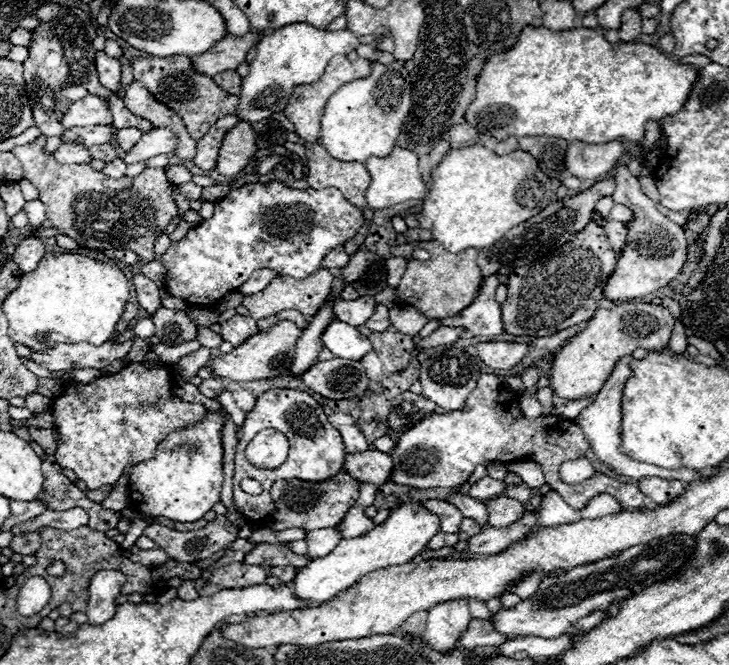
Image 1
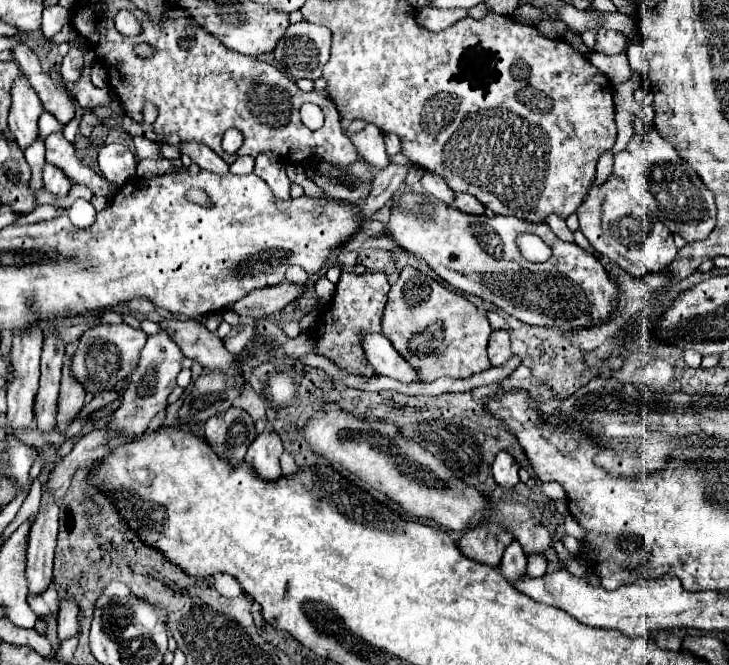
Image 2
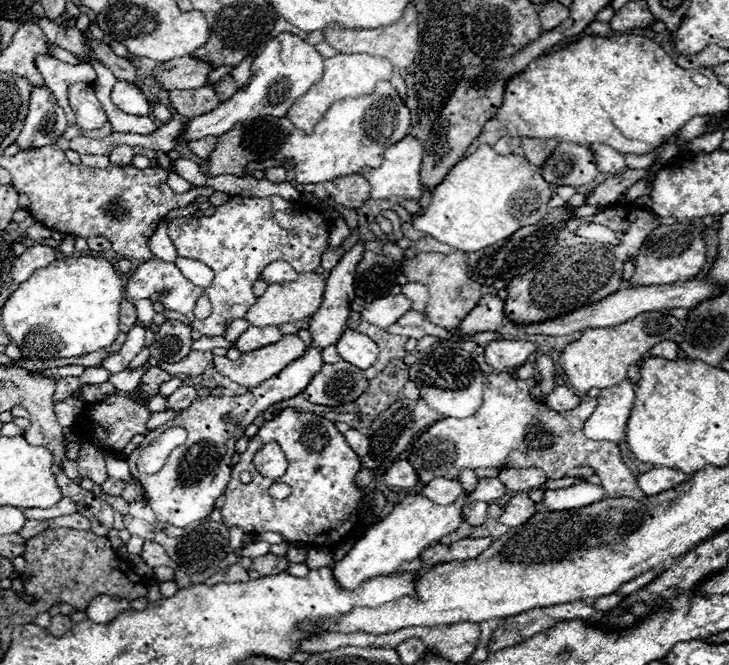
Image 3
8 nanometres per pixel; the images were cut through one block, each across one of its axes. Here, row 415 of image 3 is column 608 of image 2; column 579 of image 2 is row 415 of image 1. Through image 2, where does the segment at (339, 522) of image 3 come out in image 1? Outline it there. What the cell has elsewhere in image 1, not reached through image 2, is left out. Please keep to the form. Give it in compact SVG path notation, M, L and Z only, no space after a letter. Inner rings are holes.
M272 388L266 390L264 394L260 394L256 398L254 408L246 414L244 426L240 428L240 442L236 448L236 468L234 468L234 502L236 508L250 518L252 522L262 522L266 520L272 512L274 512L274 500L270 498L270 486L274 480L278 478L302 478L302 480L310 480L310 482L322 482L330 476L334 476L336 472L342 470L342 462L344 462L344 442L340 432L328 422L328 416L324 414L322 406L308 394L302 390L292 390L292 388ZM266 428L276 428L278 432L282 432L288 442L290 442L290 452L286 462L280 468L274 470L260 470L254 464L248 462L244 448L248 446L248 442ZM242 478L254 478L262 484L262 494L252 496L246 494L240 488L240 480Z

